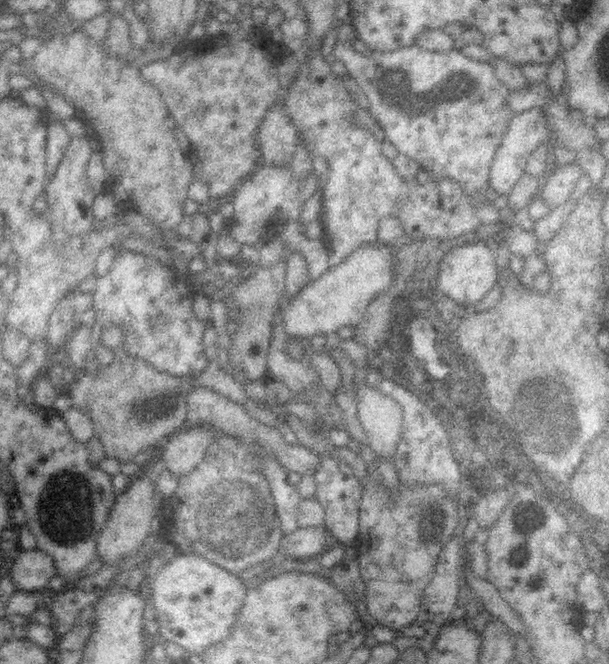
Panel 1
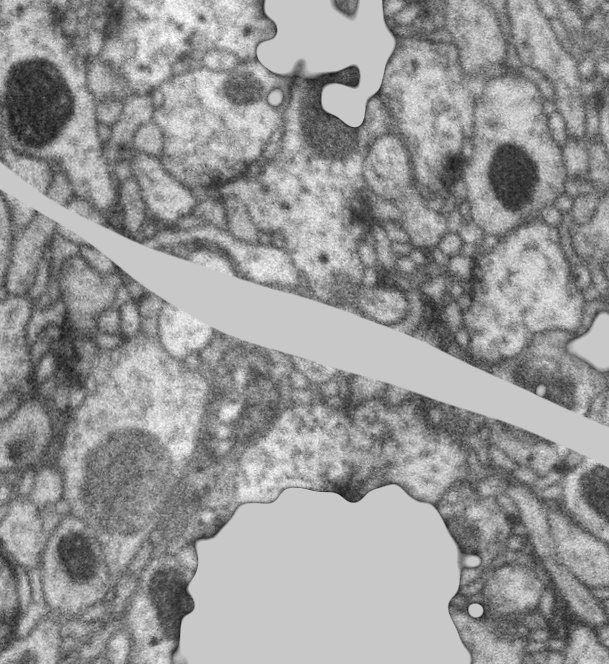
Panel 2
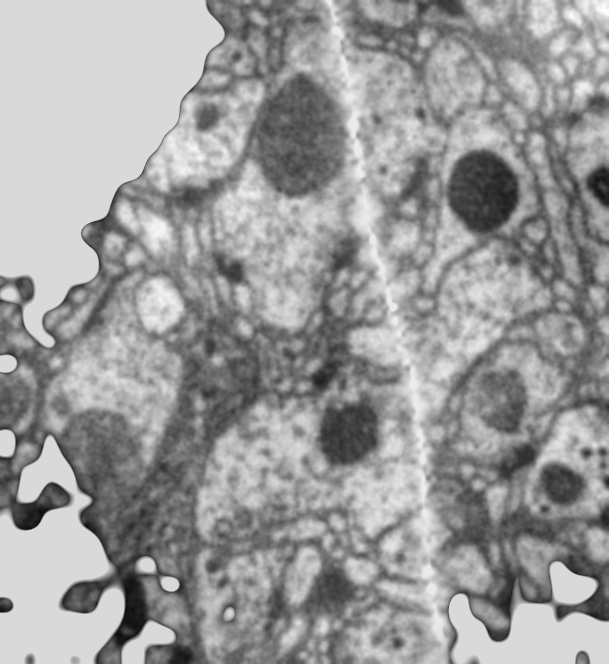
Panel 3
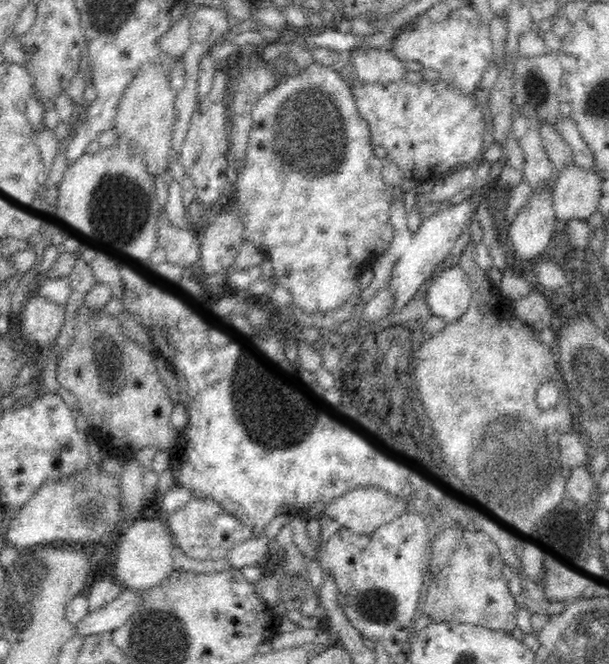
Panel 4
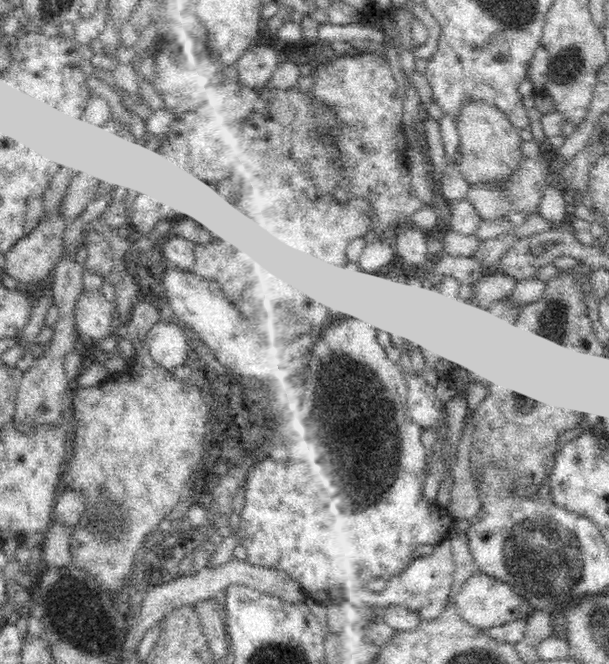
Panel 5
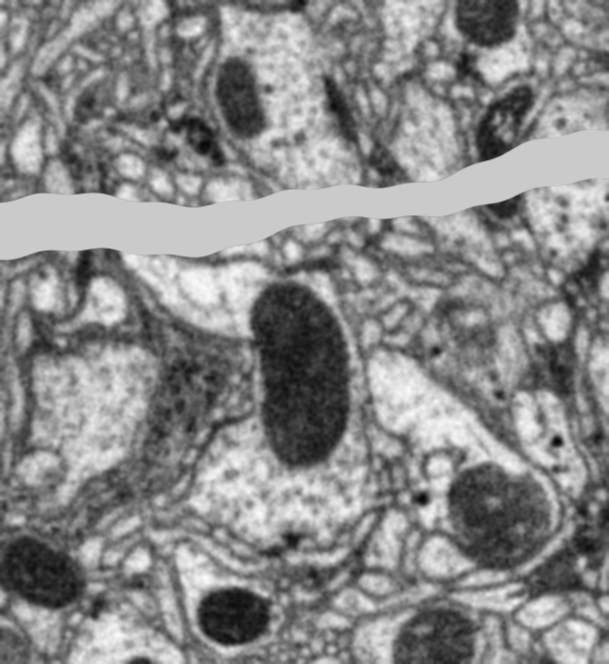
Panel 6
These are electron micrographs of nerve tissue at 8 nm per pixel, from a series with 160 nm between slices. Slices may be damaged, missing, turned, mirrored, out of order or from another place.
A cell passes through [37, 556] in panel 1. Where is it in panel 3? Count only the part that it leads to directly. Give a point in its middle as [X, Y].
[601, 548]

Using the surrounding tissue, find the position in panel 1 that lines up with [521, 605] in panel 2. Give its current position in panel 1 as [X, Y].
[180, 591]

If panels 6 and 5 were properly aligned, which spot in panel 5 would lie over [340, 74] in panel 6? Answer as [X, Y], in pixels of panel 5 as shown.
[412, 111]

